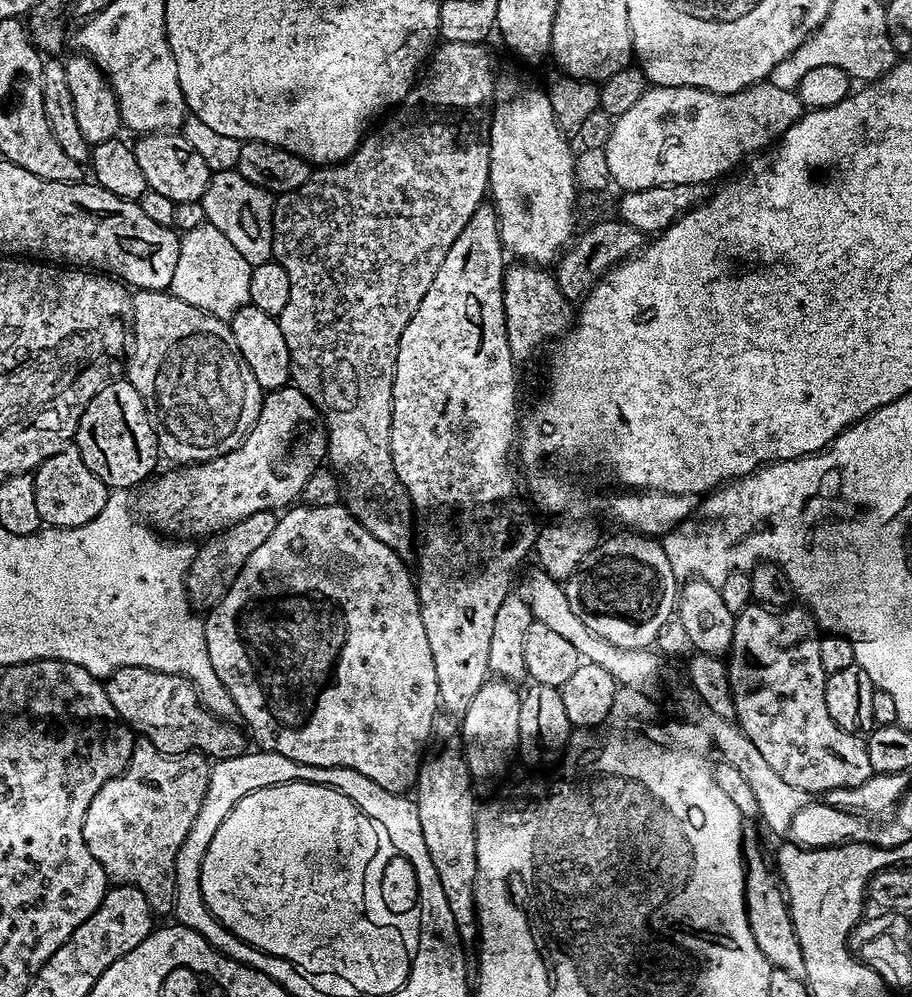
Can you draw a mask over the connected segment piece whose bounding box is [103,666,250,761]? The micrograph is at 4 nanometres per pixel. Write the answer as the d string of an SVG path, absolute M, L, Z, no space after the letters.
M122 666L108 675L103 686L106 698L110 698L125 724L137 737L149 740L162 754L177 756L191 750L218 761L249 751L249 737L243 731L240 733L232 722L204 707L196 687L184 676L142 666Z

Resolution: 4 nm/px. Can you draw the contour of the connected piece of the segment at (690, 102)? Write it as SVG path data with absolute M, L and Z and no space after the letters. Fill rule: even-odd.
M771 82L752 84L749 88L730 94L709 92L707 88L649 87L642 98L638 98L638 102L626 110L626 114L615 117L610 138L604 143L611 183L624 192L633 192L646 190L650 186L719 181L737 166L743 165L753 154L779 140L782 133L805 111L795 91L778 90L778 86Z

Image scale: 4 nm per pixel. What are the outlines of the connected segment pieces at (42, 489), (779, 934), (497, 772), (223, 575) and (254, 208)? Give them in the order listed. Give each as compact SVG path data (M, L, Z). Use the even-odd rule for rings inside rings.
M76 446L62 449L58 454L46 458L34 473L38 514L45 525L53 528L73 528L90 522L106 506L110 489L94 473L90 472L80 457Z
M752 834L744 838L744 901L750 922L750 934L758 942L758 950L766 954L773 968L781 968L795 976L804 976L804 959L792 916L788 913L786 893L777 873L764 861L764 852ZM772 871L772 872L771 872Z
M490 678L478 690L470 710L462 717L462 735L464 753L473 777L477 781L488 780L491 776L500 776L508 768L512 756L517 755L520 739L518 738L518 714L520 713L521 693L516 692L515 683L499 678Z
M275 511L250 514L250 518L242 518L237 524L231 524L223 532L217 532L205 539L201 548L195 549L192 565L188 571L188 598L193 608L197 610L210 610L230 590L230 586L238 578L242 566L274 534L278 516Z
M235 170L213 171L209 175L202 203L205 221L217 227L248 263L255 266L273 259L272 206L274 200L263 188L254 186L254 182L246 182L246 178L242 178L242 174Z

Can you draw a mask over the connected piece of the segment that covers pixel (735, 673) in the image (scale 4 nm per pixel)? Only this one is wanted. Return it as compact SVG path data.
M753 602L749 604L746 610L742 610L736 616L732 651L726 660L730 690L734 694L735 721L746 734L746 738L750 738L750 742L754 742L754 746L758 746L758 751L762 753L762 758L766 758L767 764L788 785L798 786L798 790L806 790L809 794L816 794L816 792L817 794L823 794L830 790L838 790L839 788L864 788L867 785L867 780L870 778L873 779L874 776L872 767L870 766L870 757L866 754L864 740L838 727L834 722L834 718L830 718L830 710L826 710L826 674L822 670L822 662L818 658L818 642L821 635L821 629L818 627L816 621L813 620L812 613L803 606L789 606L777 610L774 608L762 608L759 604Z

